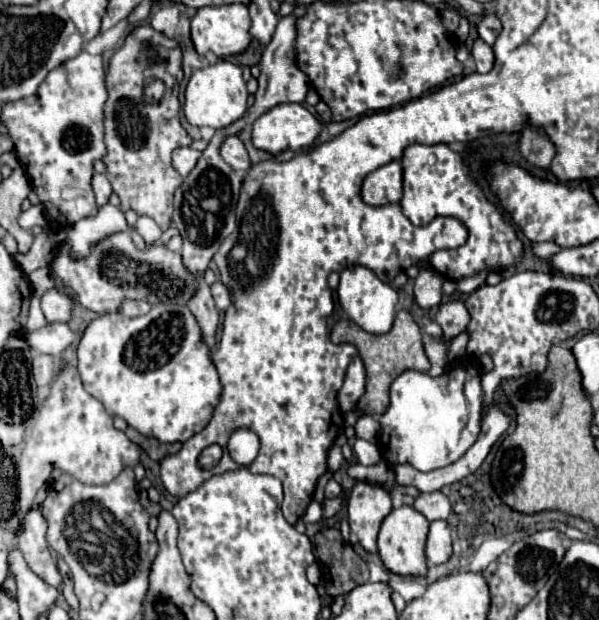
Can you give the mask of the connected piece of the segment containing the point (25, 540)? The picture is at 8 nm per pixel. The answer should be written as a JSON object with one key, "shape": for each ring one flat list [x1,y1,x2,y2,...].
{"shape":[[38,507,30,509,30,513,26,515,22,535,18,537,18,549,22,551,28,567,40,579,44,579,52,587,58,587,62,583,56,561,50,557,50,549,46,545,46,521]]}

